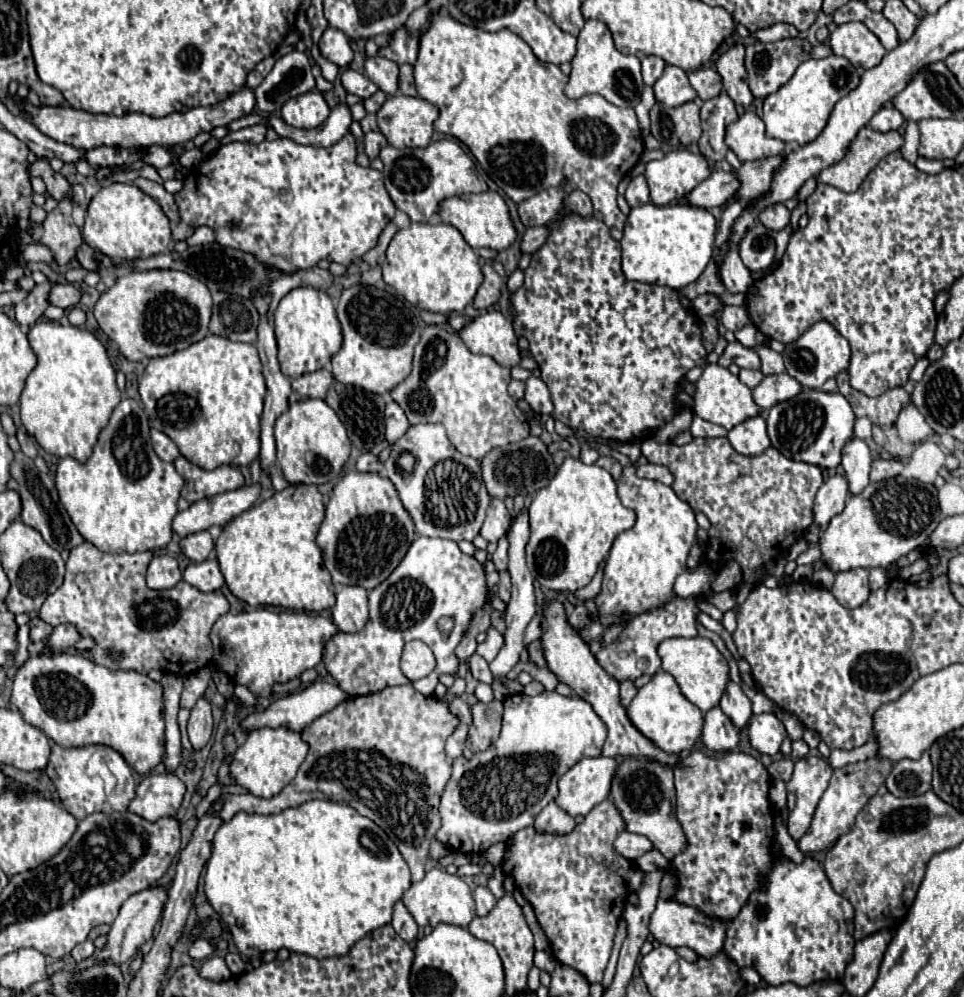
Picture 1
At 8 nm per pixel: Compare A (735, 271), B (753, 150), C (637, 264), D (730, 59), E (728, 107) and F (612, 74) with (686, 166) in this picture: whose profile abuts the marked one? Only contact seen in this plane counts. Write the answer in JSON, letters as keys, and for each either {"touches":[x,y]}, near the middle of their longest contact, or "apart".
{"A":"apart","B":"apart","C":{"touches":[662,205]},"D":"apart","E":{"touches":[704,156]},"F":"apart"}

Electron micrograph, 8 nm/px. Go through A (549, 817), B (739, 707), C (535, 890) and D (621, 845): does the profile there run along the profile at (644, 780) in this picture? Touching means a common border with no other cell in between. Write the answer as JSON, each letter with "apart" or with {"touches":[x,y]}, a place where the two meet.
{"A":"apart","B":"apart","C":{"touches":[617,812]},"D":{"touches":[641,834]}}

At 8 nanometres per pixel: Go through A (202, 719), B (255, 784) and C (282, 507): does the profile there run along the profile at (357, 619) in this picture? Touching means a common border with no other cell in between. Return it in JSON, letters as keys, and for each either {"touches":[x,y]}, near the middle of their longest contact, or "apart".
{"A":"apart","B":"apart","C":{"touches":[335,599]}}

